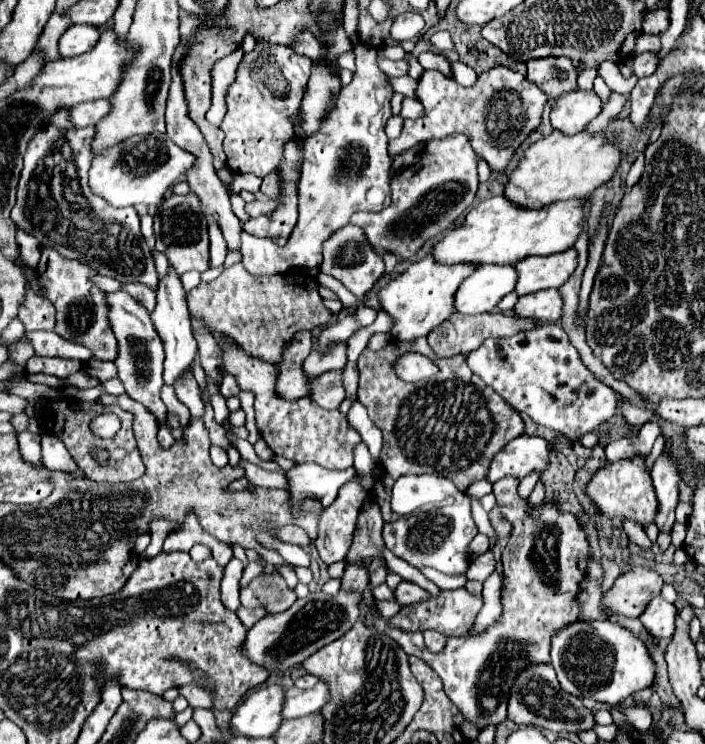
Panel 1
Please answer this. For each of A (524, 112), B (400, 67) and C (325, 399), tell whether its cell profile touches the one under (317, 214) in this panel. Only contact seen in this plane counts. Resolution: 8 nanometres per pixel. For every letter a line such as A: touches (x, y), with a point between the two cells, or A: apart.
A: touches (388, 151)
B: touches (381, 69)
C: apart

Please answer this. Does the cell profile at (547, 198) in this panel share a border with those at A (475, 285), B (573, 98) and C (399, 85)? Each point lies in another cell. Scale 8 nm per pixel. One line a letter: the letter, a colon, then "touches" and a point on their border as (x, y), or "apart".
A: apart
B: touches (565, 133)
C: apart

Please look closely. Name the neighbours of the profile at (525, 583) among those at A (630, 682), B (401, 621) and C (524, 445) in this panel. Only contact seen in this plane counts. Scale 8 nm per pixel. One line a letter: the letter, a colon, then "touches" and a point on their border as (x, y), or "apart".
A: touches (554, 633)
B: touches (400, 629)
C: touches (506, 477)

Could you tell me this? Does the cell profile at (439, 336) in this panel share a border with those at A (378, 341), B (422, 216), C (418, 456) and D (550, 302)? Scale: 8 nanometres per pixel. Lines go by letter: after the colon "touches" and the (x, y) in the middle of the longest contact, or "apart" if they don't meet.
A: apart
B: apart
C: touches (442, 357)
D: touches (527, 318)

